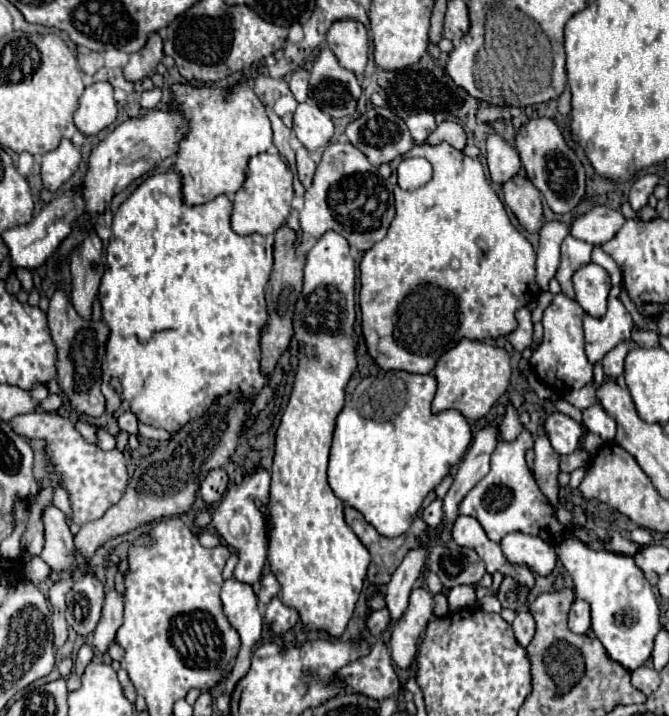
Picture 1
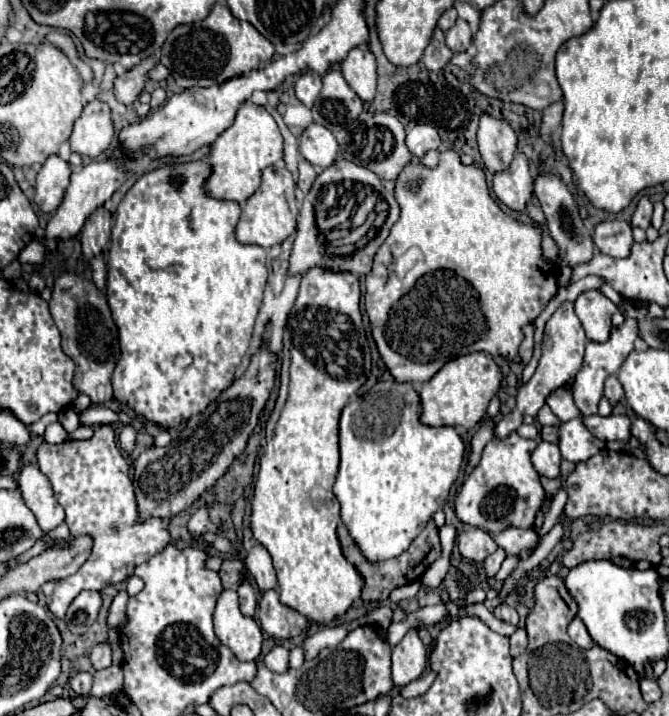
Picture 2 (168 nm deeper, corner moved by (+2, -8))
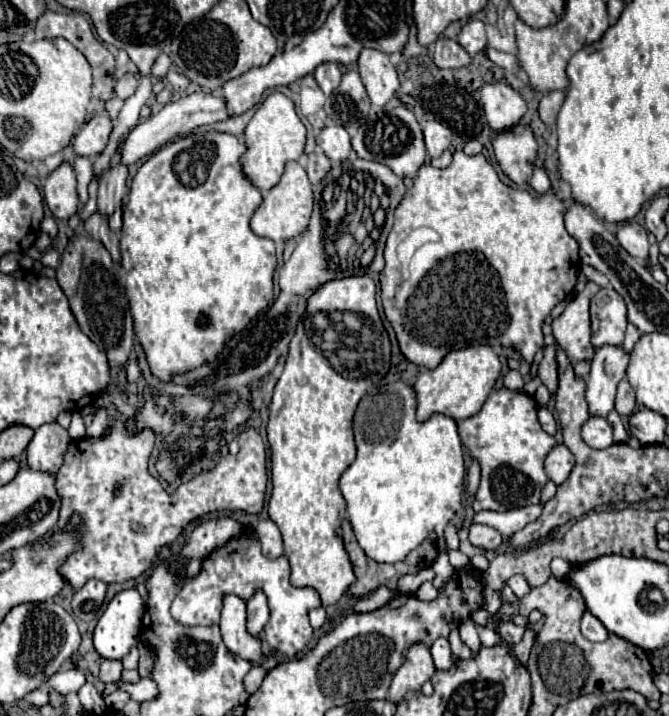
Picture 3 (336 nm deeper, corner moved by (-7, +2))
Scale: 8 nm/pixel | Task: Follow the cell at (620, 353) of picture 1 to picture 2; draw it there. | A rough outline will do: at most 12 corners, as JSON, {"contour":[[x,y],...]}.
{"contour":[[617,375],[605,381],[605,399],[611,407],[623,399]]}

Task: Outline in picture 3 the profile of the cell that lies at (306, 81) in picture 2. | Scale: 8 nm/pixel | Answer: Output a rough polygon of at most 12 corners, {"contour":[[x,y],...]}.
{"contour":[[336,63],[316,67],[316,83],[330,95],[342,71]]}

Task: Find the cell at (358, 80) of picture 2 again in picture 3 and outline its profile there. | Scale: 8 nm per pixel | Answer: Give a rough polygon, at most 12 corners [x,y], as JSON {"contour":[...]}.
{"contour":[[362,49],[358,71],[372,105],[400,85],[388,55]]}

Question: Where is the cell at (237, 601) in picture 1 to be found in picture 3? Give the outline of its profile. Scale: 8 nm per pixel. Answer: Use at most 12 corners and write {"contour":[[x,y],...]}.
{"contour":[[224,595],[220,631],[226,647],[252,663],[262,643],[246,629],[246,601]]}

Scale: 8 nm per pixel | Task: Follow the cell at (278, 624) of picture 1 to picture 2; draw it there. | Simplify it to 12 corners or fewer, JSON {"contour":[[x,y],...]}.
{"contour":[[275,589],[259,599],[259,625],[277,641],[301,635],[307,617]]}

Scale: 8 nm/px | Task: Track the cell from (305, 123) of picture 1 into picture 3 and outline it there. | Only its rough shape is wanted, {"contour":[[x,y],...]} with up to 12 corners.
{"contour":[[326,125],[316,143],[332,161],[350,157],[350,135],[342,125]]}

